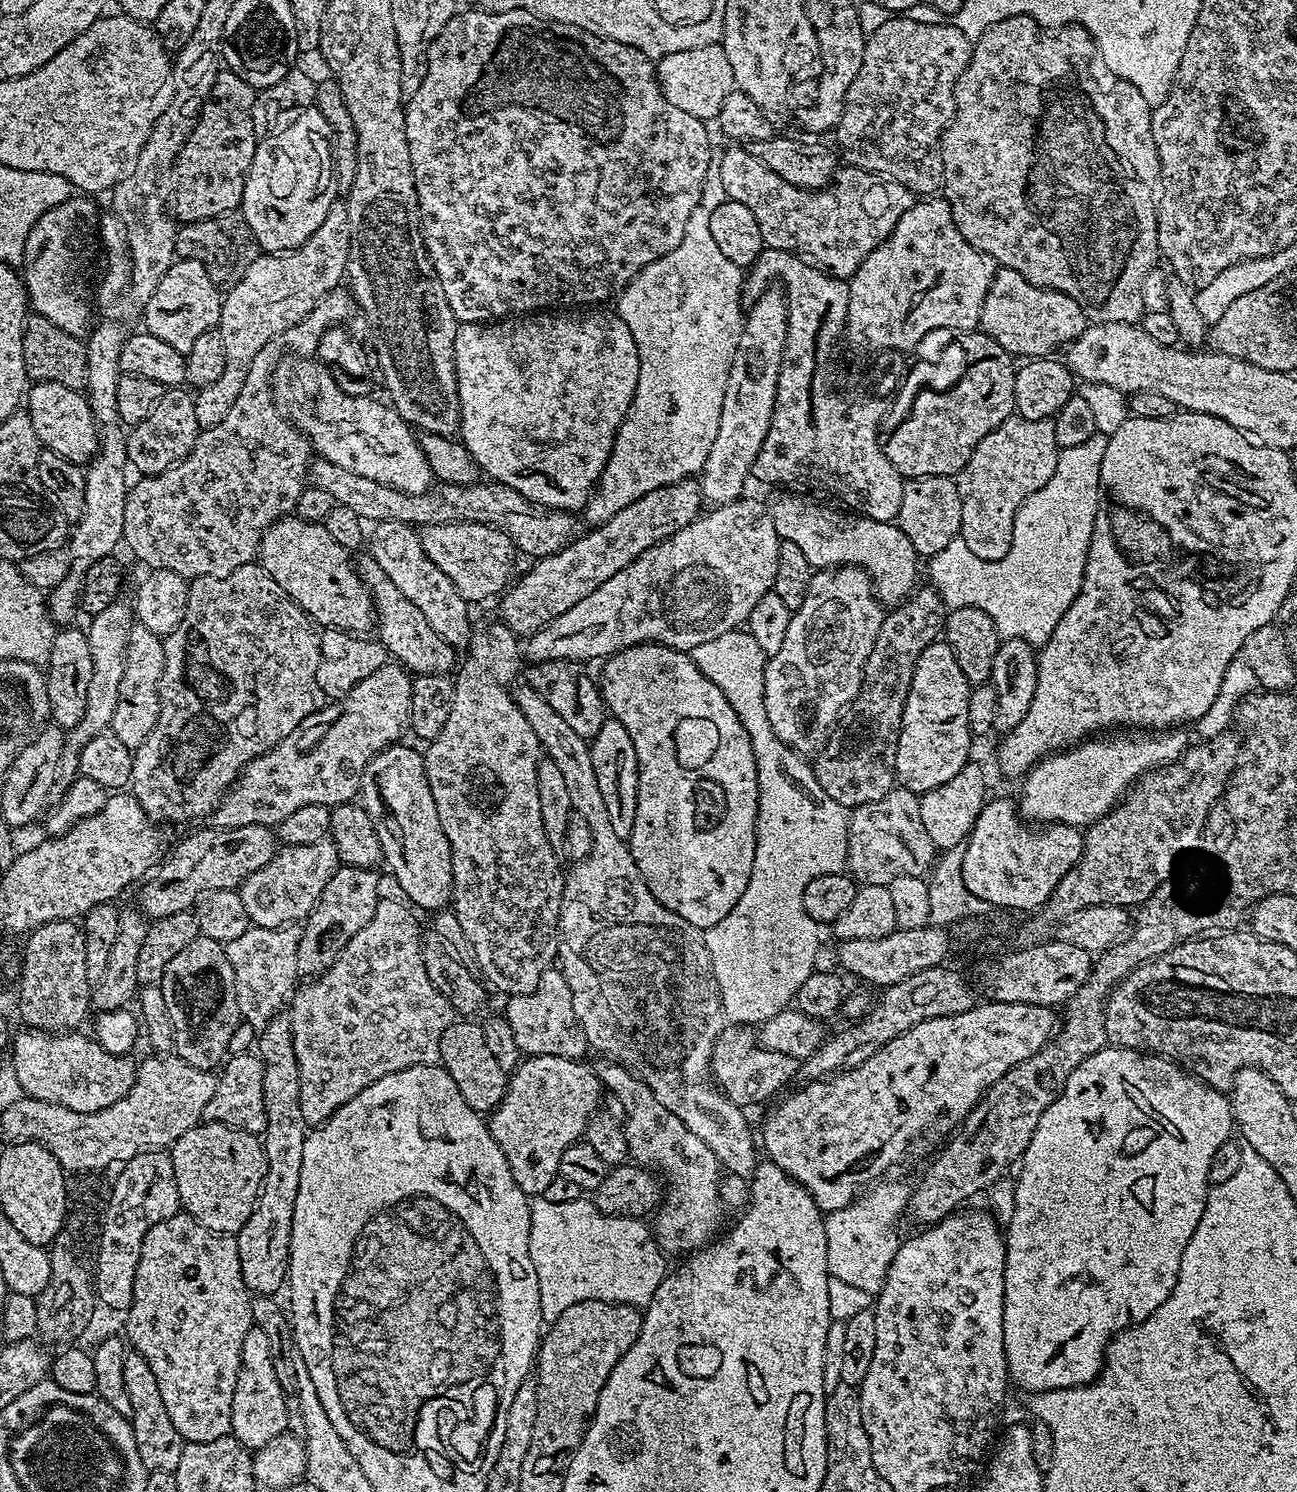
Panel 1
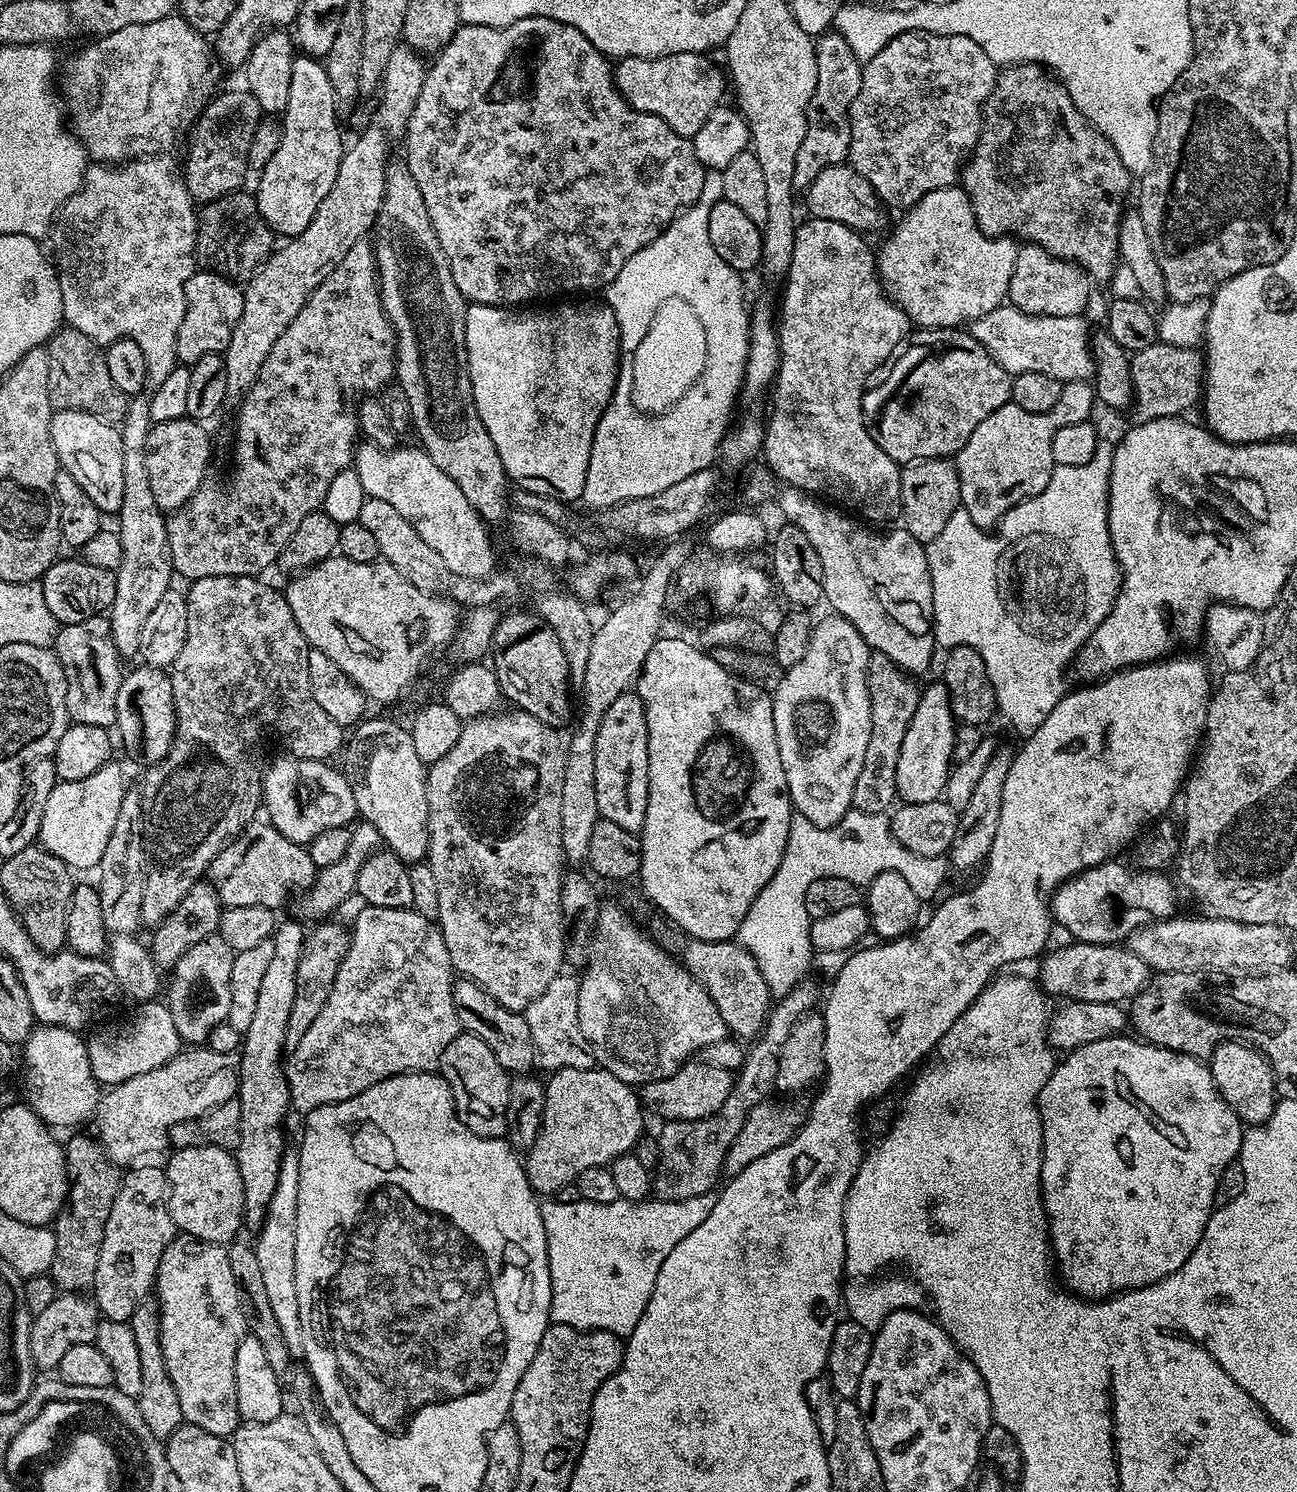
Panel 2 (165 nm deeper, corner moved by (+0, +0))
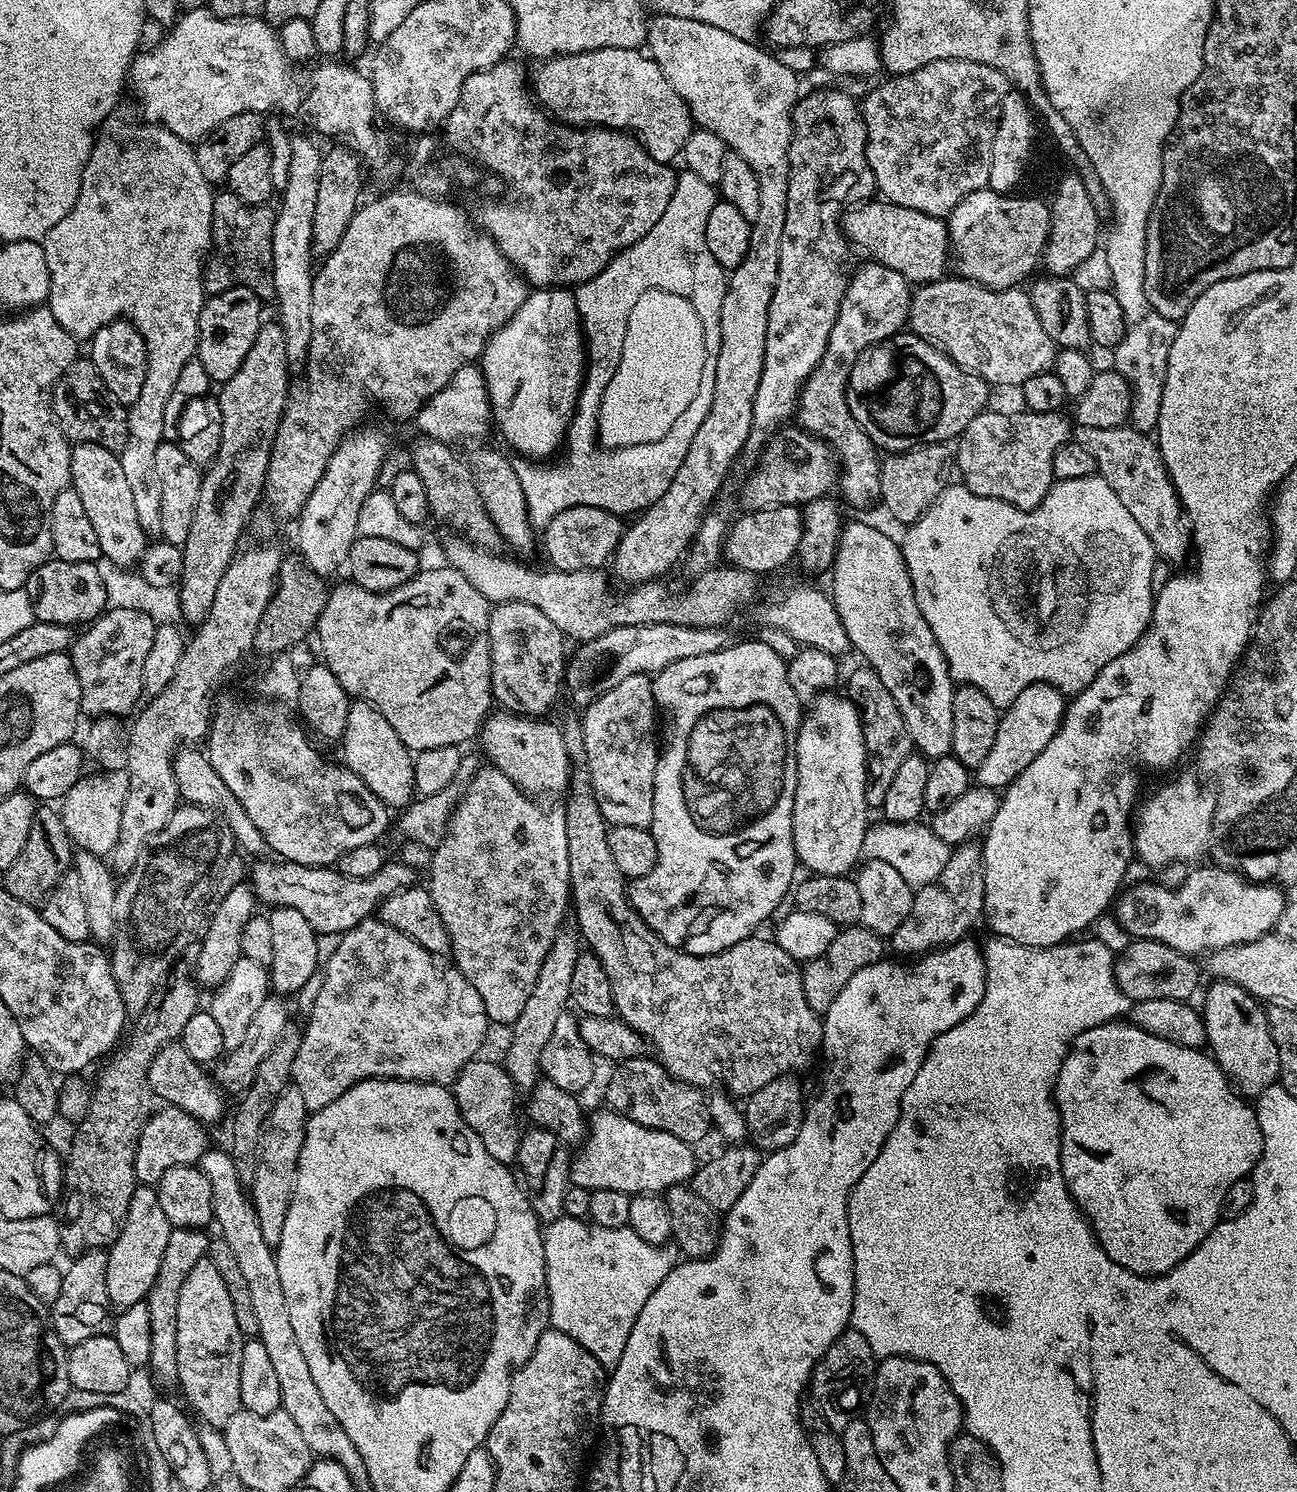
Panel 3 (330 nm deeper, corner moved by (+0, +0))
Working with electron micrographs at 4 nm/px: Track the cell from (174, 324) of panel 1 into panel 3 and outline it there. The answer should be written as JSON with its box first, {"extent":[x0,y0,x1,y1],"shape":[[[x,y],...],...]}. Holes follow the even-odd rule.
{"extent":[195,288,262,382],"shape":[[[249,288],[222,290],[217,296],[208,296],[205,299],[200,315],[195,359],[206,366],[206,374],[210,374],[214,382],[223,382],[238,374],[238,366],[242,366],[250,346],[254,346],[254,338],[258,338],[262,323],[260,307],[260,297]]]}

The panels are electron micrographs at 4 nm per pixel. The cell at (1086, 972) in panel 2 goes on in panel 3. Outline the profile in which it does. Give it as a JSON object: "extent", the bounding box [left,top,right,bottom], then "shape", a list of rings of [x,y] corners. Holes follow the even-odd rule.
{"extent":[1112,939,1202,1001],"shape":[[[1133,939],[1124,951],[1115,957],[1112,969],[1114,978],[1131,1000],[1149,1000],[1150,998],[1174,998],[1191,1001],[1196,987],[1200,984],[1202,968],[1195,964],[1193,957],[1186,952],[1179,952],[1157,940]]]}

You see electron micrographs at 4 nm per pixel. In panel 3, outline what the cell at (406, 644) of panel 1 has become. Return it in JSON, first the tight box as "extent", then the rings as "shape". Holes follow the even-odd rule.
{"extent":[478,710,572,798],"shape":[[[496,710],[485,720],[478,733],[478,744],[484,747],[491,767],[502,770],[510,782],[518,785],[532,798],[551,792],[567,793],[572,763],[562,742],[560,724],[547,724],[547,719],[517,714],[512,710]],[[500,711],[500,712],[499,712]]]}

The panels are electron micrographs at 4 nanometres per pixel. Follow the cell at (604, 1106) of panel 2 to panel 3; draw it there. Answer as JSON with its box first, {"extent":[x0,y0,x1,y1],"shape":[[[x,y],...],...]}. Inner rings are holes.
{"extent":[568,1110,698,1194],"shape":[[[603,1110],[596,1117],[591,1117],[590,1131],[579,1145],[576,1157],[570,1160],[568,1179],[571,1183],[589,1190],[622,1190],[629,1194],[663,1194],[675,1184],[687,1185],[698,1167],[698,1159],[693,1145],[674,1138],[657,1128],[647,1128],[634,1122],[630,1116],[621,1116],[619,1112]]]}

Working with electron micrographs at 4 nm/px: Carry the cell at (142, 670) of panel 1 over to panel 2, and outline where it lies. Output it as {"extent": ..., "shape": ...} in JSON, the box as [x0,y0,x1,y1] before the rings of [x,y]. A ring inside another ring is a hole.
{"extent":[114,667,176,766],"shape":[[[139,667],[125,675],[118,690],[114,728],[118,733],[119,743],[120,740],[124,743],[125,750],[137,752],[145,760],[145,765],[151,766],[166,758],[172,748],[172,739],[176,736],[172,677],[162,668]]]}

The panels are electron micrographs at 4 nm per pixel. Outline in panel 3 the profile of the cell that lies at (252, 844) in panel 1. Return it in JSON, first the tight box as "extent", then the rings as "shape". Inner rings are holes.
{"extent":[250,858,418,937],"shape":[[[260,858],[250,868],[252,893],[261,905],[298,910],[321,937],[339,937],[369,919],[380,903],[417,883],[418,872],[399,858],[389,859],[370,878],[350,878],[332,866],[311,868],[289,860]]]}

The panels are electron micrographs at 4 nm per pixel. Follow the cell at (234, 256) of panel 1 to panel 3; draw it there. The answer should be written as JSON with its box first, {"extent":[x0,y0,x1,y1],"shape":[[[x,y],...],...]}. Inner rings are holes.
{"extent":[204,191,276,301],"shape":[[[220,191],[212,197],[212,246],[204,266],[205,293],[217,296],[222,290],[249,288],[261,301],[271,301],[274,296],[276,221],[273,209],[263,204],[247,204],[232,192]]]}

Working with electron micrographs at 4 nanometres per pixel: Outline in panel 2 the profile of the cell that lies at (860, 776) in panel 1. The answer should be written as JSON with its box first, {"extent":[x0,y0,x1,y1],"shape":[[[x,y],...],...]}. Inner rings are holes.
{"extent":[852,651,921,814],"shape":[[[877,651],[869,655],[868,689],[870,690],[872,729],[870,746],[866,746],[866,762],[862,762],[862,774],[858,774],[858,782],[854,782],[852,808],[855,811],[884,814],[897,803],[898,754],[902,750],[902,738],[906,738],[906,730],[914,718],[914,710],[918,710],[921,693],[921,689],[916,688],[912,680],[915,679],[904,669],[899,668],[890,657],[883,656]]]}

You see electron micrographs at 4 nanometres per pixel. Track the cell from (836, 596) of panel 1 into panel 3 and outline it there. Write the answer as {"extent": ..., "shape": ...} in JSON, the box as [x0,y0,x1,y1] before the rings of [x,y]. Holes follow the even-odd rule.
{"extent":[792,694,870,876],"shape":[[[821,694],[811,701],[812,708],[803,713],[800,729],[798,730],[798,738],[796,739],[796,793],[794,794],[794,814],[792,815],[792,837],[794,838],[794,850],[796,851],[796,859],[801,865],[808,867],[809,873],[818,876],[843,876],[851,873],[853,869],[861,863],[862,860],[862,842],[864,835],[869,830],[870,809],[866,802],[866,782],[868,781],[868,755],[866,754],[866,746],[864,745],[864,723],[860,720],[860,712],[856,705],[848,699],[847,695],[832,696],[836,694]]]}

